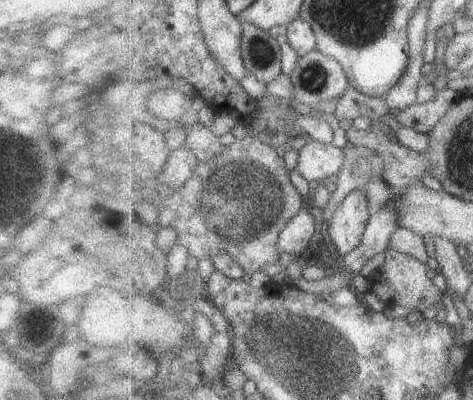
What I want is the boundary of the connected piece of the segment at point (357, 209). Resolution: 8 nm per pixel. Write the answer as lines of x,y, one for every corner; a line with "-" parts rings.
365,190
350,193
329,216
330,235
343,256
351,254
362,242
371,223
371,203

